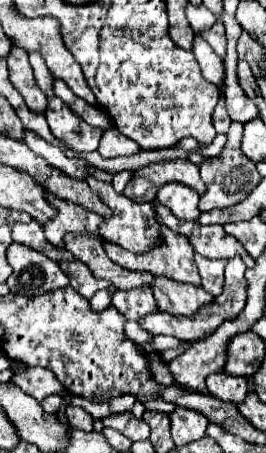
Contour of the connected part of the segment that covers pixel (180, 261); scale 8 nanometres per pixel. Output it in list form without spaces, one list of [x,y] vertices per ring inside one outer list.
[[[161,225],[161,237],[165,239],[163,245],[159,245],[157,249],[149,251],[149,253],[141,253],[141,255],[133,255],[131,251],[125,251],[113,243],[103,243],[109,259],[125,269],[131,269],[131,271],[147,271],[155,277],[167,277],[167,279],[173,279],[173,281],[179,281],[179,283],[191,283],[195,287],[201,285],[201,277],[199,277],[199,271],[197,271],[197,265],[193,261],[193,247],[189,243],[189,239],[185,239],[185,235],[181,233],[175,233],[175,231],[169,231],[165,225]]]

